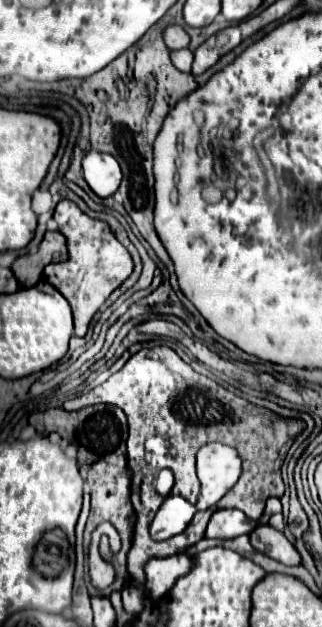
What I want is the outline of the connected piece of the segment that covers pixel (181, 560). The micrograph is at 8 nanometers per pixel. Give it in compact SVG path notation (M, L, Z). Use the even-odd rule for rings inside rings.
M186 553L168 557L168 559L148 561L144 571L146 571L146 579L148 579L150 597L162 599L172 589L176 579L186 575L190 569L192 569L192 559Z

